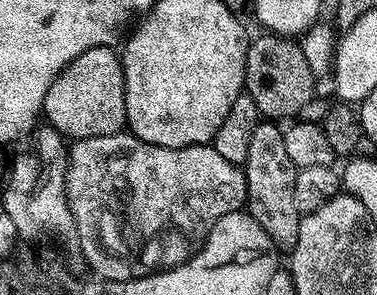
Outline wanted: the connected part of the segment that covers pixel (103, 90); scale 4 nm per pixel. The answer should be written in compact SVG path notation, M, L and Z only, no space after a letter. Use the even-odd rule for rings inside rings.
M103 46L84 50L58 75L56 82L48 86L48 94L42 103L42 116L45 123L56 129L63 138L73 142L84 138L111 136L126 128L126 107L124 106L124 74L119 53L113 47Z

